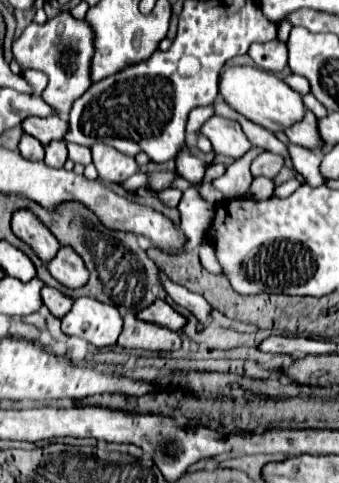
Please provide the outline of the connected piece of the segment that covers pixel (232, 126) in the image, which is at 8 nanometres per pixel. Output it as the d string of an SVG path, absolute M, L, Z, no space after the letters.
M212 116L208 118L198 134L206 136L212 142L212 148L216 154L240 158L250 150L250 142L246 134L242 132L242 126L236 120L228 120L222 116Z

